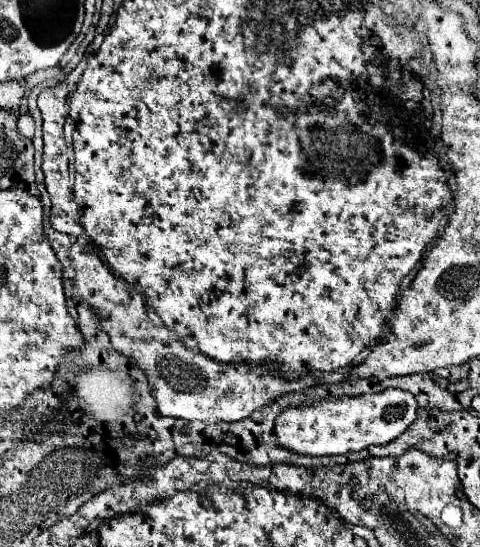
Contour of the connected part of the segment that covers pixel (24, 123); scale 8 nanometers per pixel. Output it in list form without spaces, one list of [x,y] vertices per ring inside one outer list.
[[[24,111],[24,113],[20,115],[20,119],[18,119],[18,131],[20,131],[26,139],[32,139],[32,137],[34,137],[34,121],[32,121],[32,117],[30,117],[28,111]]]

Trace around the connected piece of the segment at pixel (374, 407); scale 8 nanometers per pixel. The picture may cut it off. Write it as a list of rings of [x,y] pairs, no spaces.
[[[386,389],[382,393],[340,397],[318,401],[312,407],[288,407],[274,425],[278,443],[290,451],[304,455],[344,455],[370,445],[386,445],[402,435],[414,423],[418,403],[412,393],[402,389]]]

